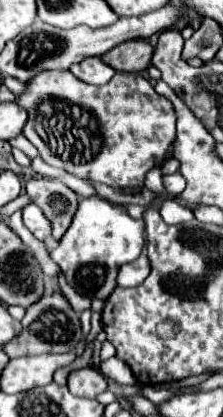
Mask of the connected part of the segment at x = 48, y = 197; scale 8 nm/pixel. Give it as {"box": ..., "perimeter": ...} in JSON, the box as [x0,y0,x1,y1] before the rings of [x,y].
{"box":[26,178,78,242],"perimeter":[[[32,178],[26,182],[26,194],[30,202],[46,214],[52,224],[52,238],[60,242],[62,234],[66,234],[70,228],[74,210],[78,210],[78,194],[60,180],[52,178]]]}

